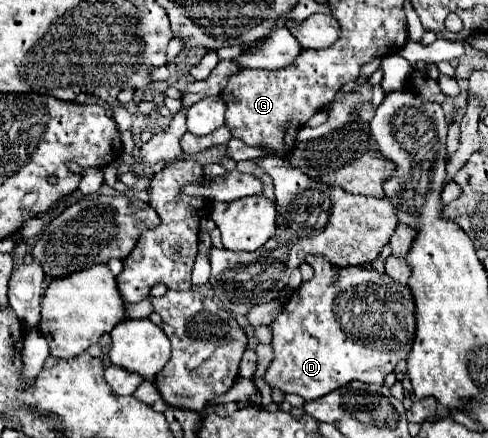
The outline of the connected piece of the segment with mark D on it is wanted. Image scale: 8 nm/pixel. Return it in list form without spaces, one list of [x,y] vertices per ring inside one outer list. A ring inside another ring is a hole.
[[[307,255],[305,257],[305,263],[309,263],[313,269],[315,269],[315,277],[309,281],[309,283],[303,283],[299,289],[295,289],[289,299],[283,303],[283,311],[279,313],[279,317],[273,321],[273,351],[275,351],[275,359],[273,363],[269,365],[267,373],[265,373],[265,381],[271,385],[271,387],[277,387],[281,389],[283,393],[295,393],[295,395],[301,395],[305,401],[313,401],[313,399],[319,399],[351,381],[363,381],[363,383],[383,383],[385,377],[389,373],[393,373],[395,365],[401,361],[401,359],[407,359],[409,351],[411,351],[411,345],[413,345],[413,339],[415,339],[415,303],[413,303],[413,293],[409,291],[409,285],[403,285],[403,283],[397,283],[395,279],[389,279],[389,275],[385,273],[379,273],[375,269],[363,269],[363,267],[341,267],[339,269],[339,277],[333,279],[333,265],[335,263],[329,263],[329,259],[325,259],[323,255]]]

